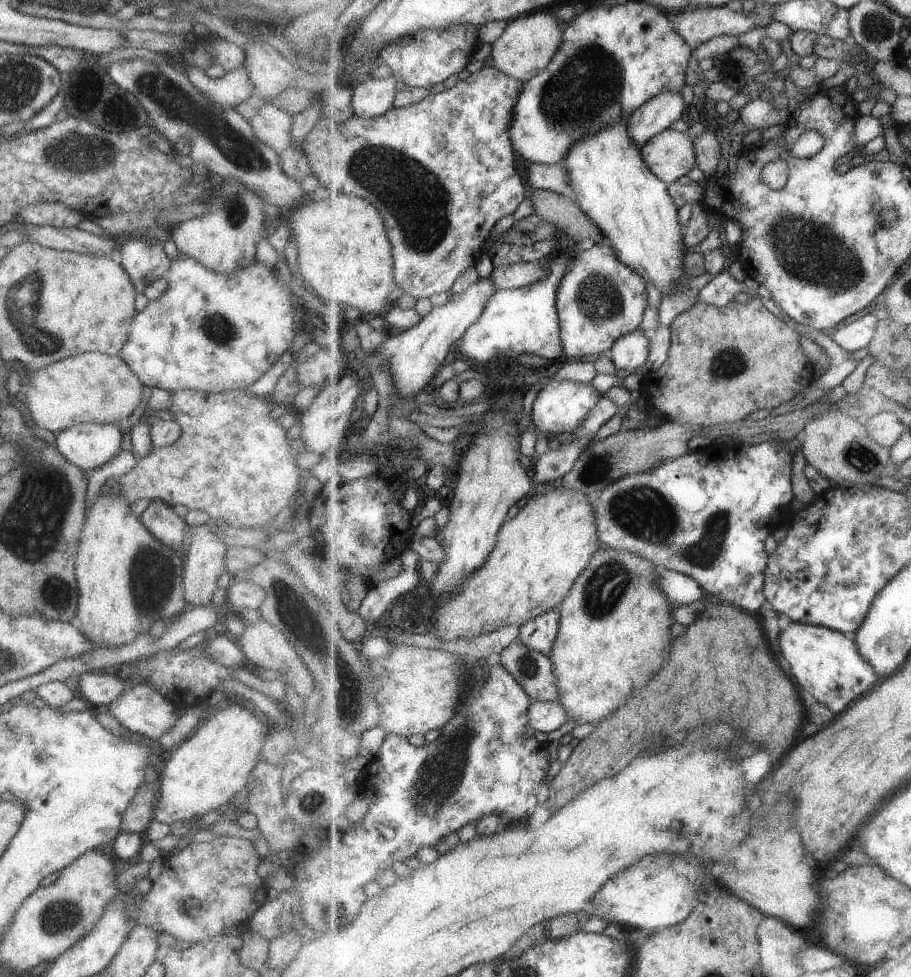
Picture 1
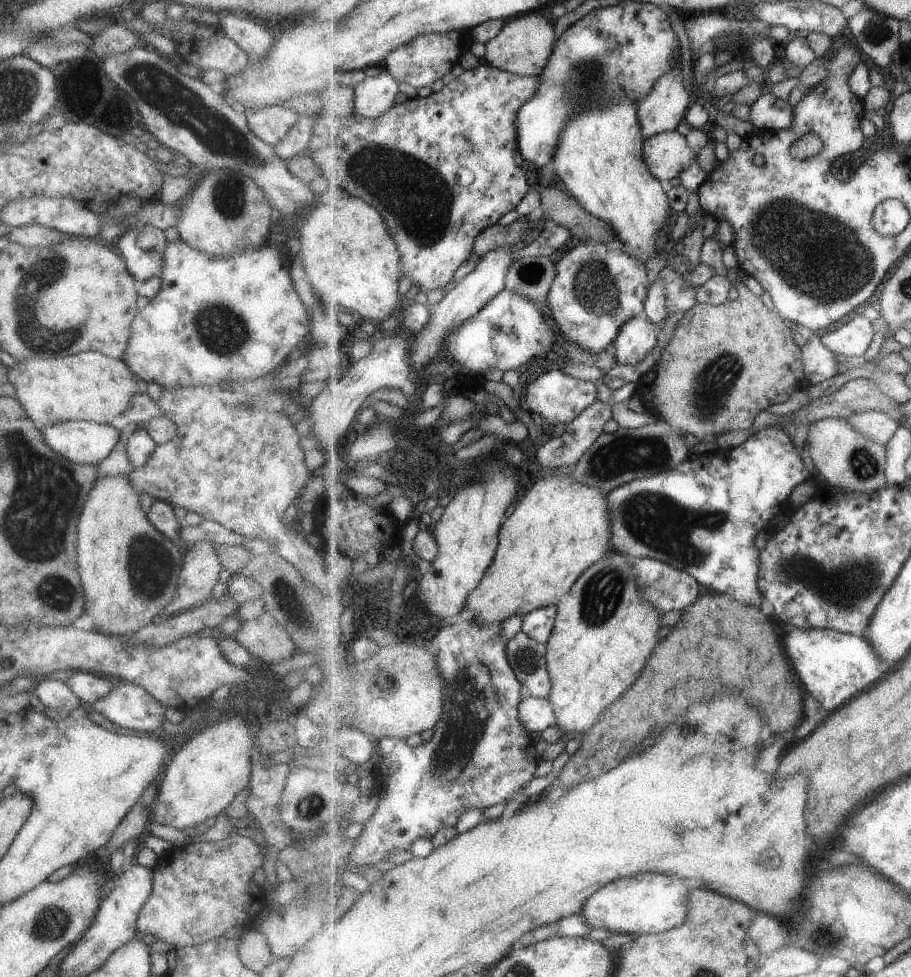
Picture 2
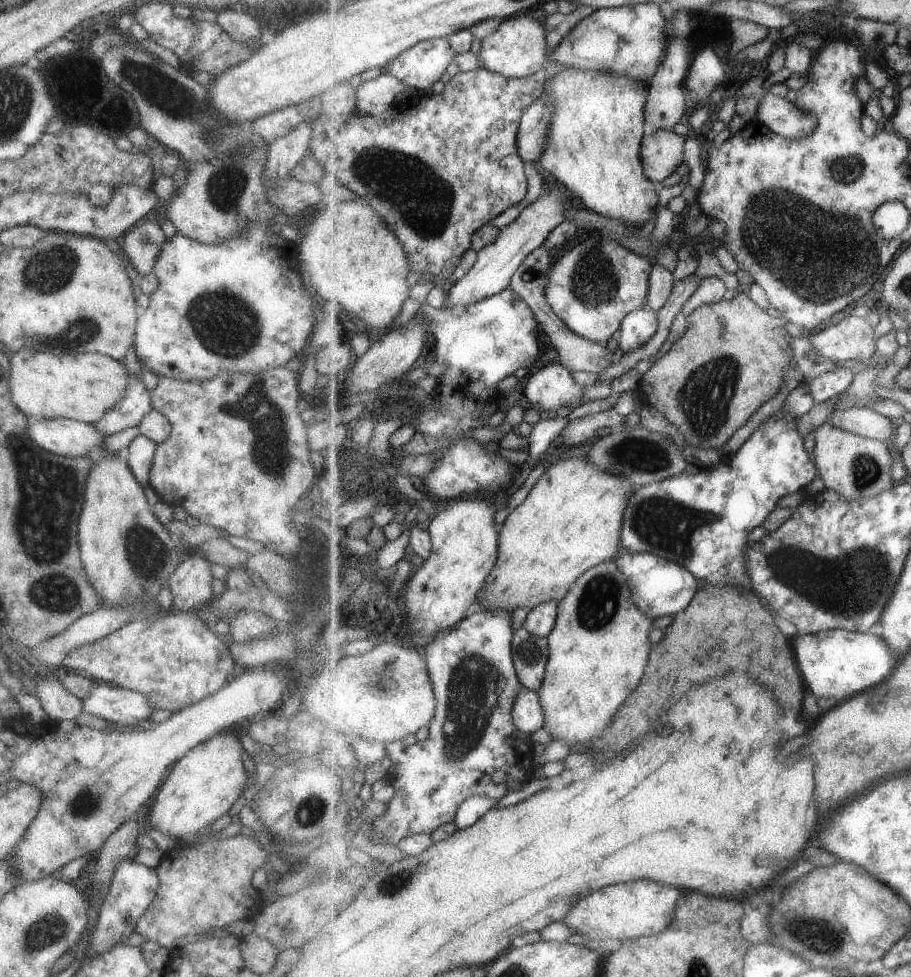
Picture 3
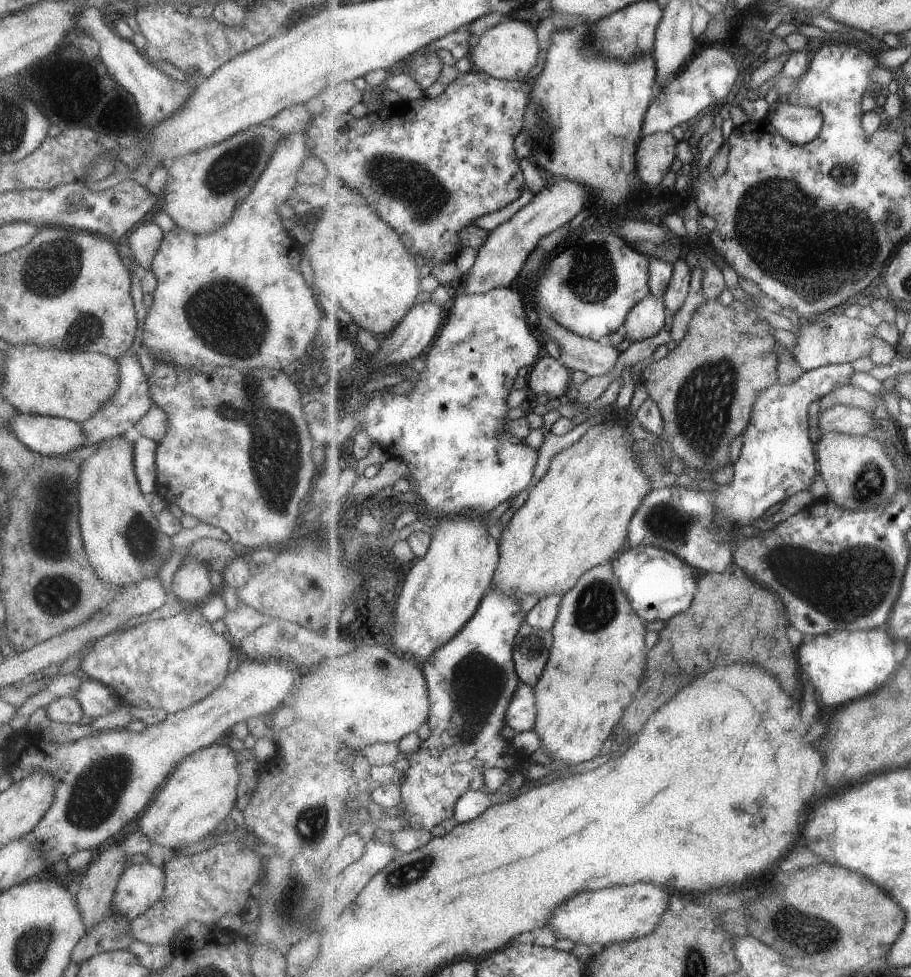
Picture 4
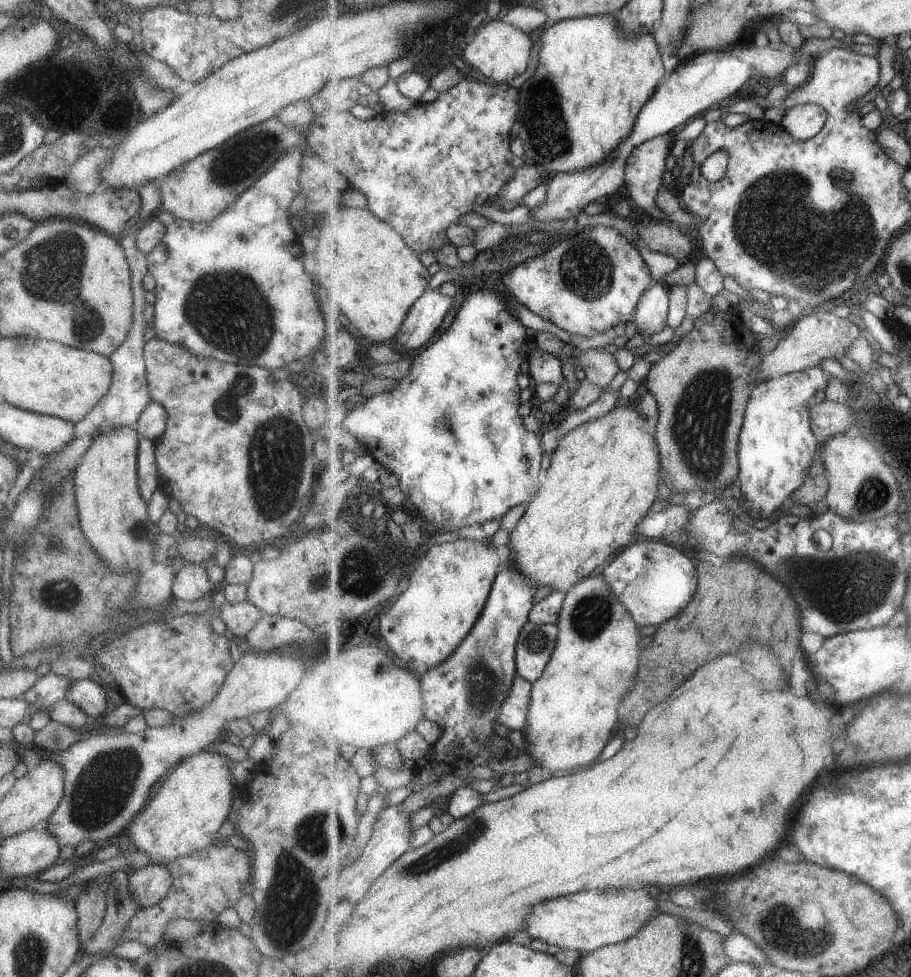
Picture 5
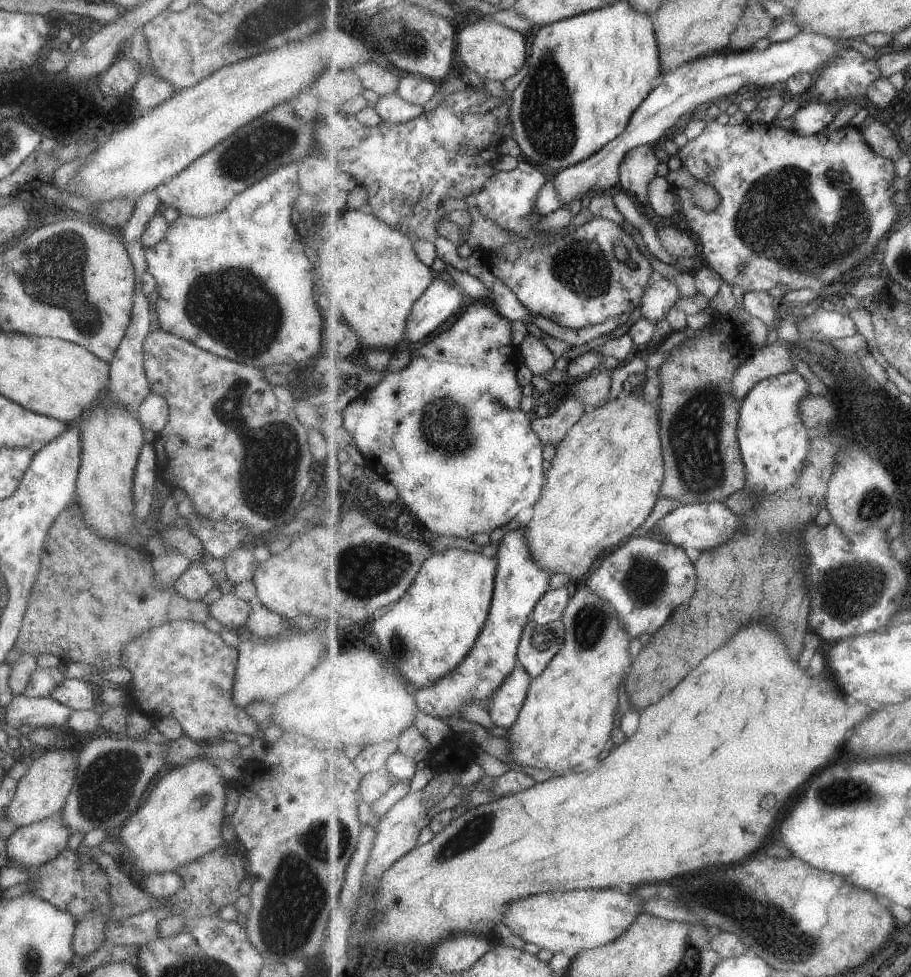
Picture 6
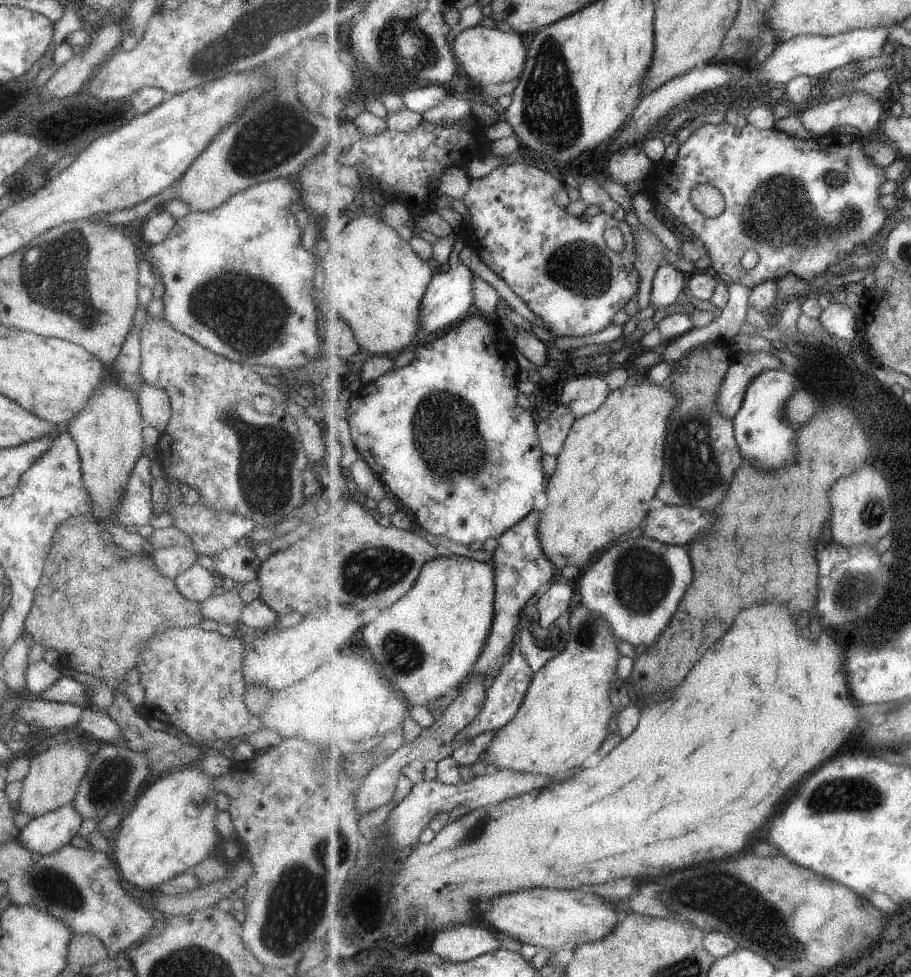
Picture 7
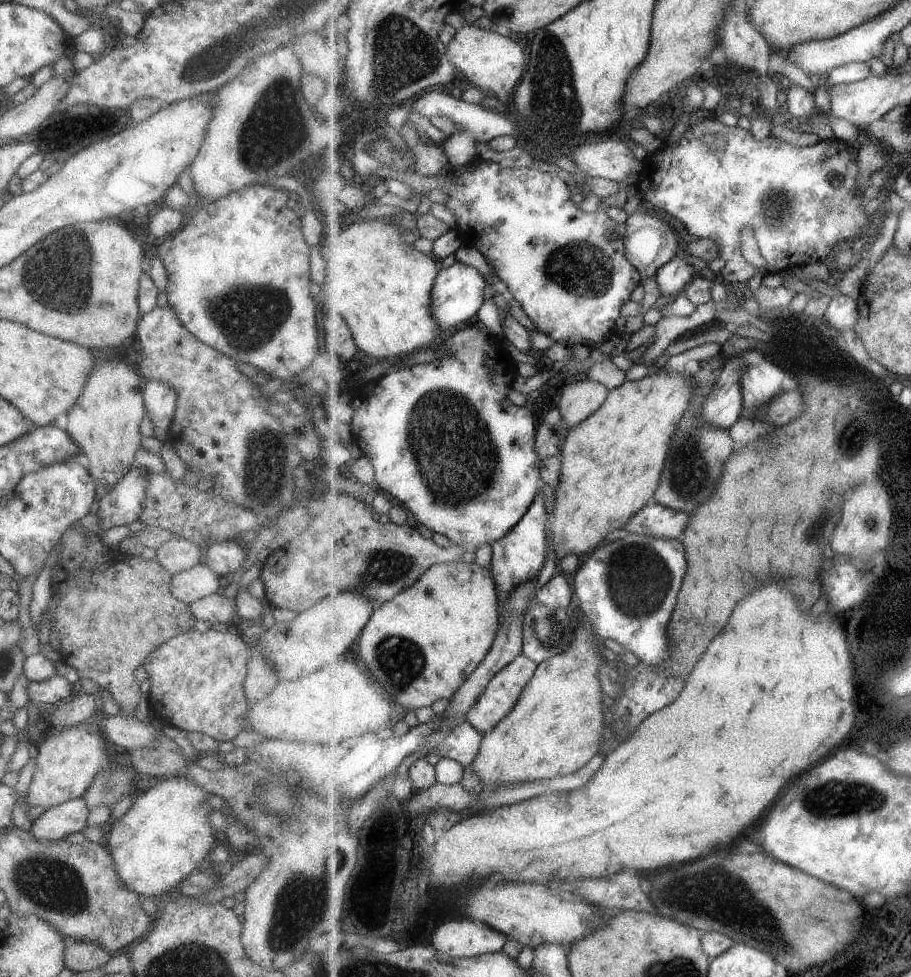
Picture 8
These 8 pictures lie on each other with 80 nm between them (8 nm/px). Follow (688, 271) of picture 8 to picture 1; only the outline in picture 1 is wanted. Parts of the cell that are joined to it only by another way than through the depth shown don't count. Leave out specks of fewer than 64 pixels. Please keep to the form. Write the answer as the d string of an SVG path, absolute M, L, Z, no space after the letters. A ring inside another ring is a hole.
M633 330L631 334L621 336L616 345L609 352L613 365L618 370L636 373L649 360L649 336L643 330Z

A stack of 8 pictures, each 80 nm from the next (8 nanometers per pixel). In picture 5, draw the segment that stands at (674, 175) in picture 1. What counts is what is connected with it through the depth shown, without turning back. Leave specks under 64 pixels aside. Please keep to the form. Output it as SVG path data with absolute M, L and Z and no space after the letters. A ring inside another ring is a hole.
M671 134L661 135L636 146L626 160L624 184L634 202L650 215L657 216L657 192L663 183L665 162L671 156Z

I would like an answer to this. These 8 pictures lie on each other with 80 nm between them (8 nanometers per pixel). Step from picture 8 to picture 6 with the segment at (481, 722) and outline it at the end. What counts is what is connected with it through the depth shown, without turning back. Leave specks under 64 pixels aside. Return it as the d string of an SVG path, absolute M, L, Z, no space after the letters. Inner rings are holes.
M521 664L505 679L488 710L497 727L509 730L518 721L533 679Z

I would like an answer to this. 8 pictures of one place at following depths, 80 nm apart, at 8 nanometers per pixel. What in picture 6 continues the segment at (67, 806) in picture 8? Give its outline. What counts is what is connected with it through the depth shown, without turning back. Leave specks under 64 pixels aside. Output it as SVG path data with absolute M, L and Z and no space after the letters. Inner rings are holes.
M57 811L40 821L28 824L24 827L15 829L12 834L6 838L4 849L6 856L12 859L19 867L36 867L44 862L55 858L67 844L67 838L71 834L70 830L63 826L60 812Z

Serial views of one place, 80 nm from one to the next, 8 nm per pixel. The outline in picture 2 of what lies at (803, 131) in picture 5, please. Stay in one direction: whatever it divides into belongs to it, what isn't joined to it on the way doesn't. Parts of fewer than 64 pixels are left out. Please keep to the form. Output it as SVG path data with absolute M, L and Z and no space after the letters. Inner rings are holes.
M772 93L759 98L749 109L748 120L757 131L779 132L793 126L794 107L786 100L773 96Z

